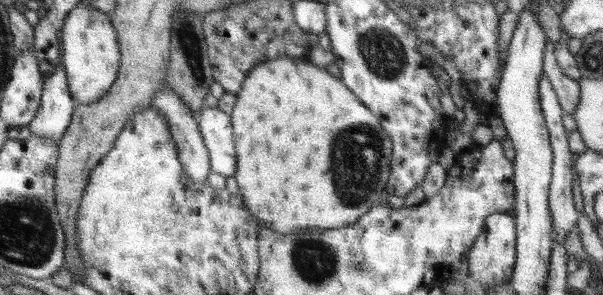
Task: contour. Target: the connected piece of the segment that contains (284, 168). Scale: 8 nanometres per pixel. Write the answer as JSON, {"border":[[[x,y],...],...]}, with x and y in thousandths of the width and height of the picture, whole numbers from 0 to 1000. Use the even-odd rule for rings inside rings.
{"border":[[[468,190],[456,203],[430,214],[403,275],[400,308],[393,319],[386,380],[381,390],[388,420],[388,481],[393,536],[393,583],[390,610],[396,634],[398,661],[408,681],[410,705],[430,736],[431,756],[438,773],[449,776],[466,793],[489,793],[506,776],[527,769],[536,780],[575,769],[592,756],[599,732],[615,712],[615,698],[625,692],[645,597],[645,549],[648,549],[648,468],[635,444],[633,414],[615,383],[609,359],[595,339],[582,302],[575,298],[562,264],[549,254],[539,231],[526,231],[512,210],[493,210],[493,200]]]}

